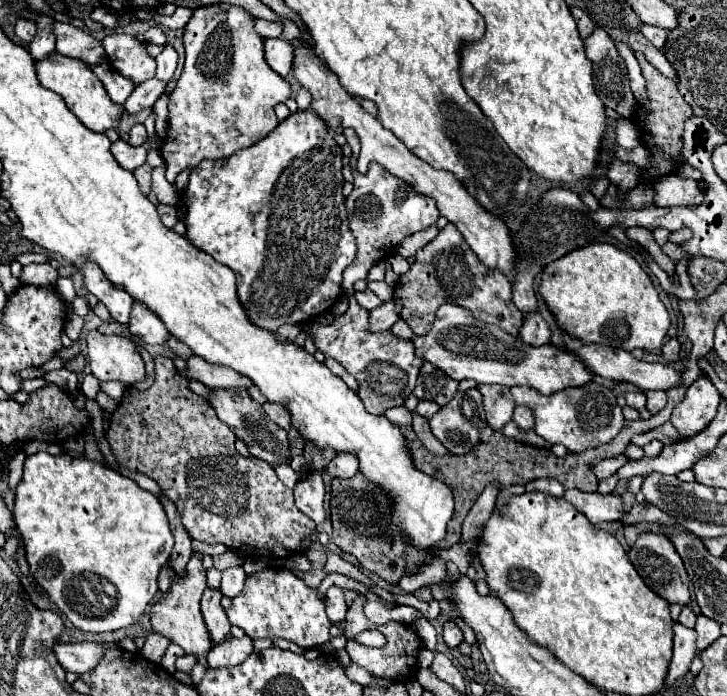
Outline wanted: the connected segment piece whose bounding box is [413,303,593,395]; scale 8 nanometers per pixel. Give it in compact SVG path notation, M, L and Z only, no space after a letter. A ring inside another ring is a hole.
M445 303L437 309L437 319L429 335L413 337L413 345L417 357L443 369L455 381L475 379L477 383L497 383L505 387L527 385L543 395L551 395L563 391L565 387L581 387L593 377L593 373L575 353L555 345L533 347L521 343L519 337L511 337L495 325L475 319L471 311L451 303Z

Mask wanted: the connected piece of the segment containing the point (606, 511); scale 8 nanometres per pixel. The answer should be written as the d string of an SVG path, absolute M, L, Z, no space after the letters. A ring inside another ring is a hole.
M569 489L563 495L569 503L573 503L577 509L583 511L583 515L591 523L603 523L603 521L623 521L625 507L623 499L617 493L601 495L601 493L583 493L577 489Z

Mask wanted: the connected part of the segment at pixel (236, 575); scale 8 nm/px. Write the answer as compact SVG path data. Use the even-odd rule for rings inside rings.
M229 567L229 569L225 569L223 573L221 573L223 577L221 577L221 593L223 595L227 595L227 597L231 597L231 595L237 595L241 589L243 589L243 585L245 585L245 571L243 571L243 567Z

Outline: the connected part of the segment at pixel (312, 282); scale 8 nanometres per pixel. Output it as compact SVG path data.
M299 109L297 113L291 113L287 119L279 121L277 129L273 129L265 139L257 141L249 149L241 149L231 155L231 159L203 159L201 165L197 165L191 175L189 175L189 185L181 193L181 201L185 205L185 227L187 233L185 237L189 239L191 245L197 249L209 253L215 261L227 265L235 275L237 275L237 297L241 299L245 313L249 315L249 321L253 325L259 325L261 329L275 331L285 323L311 323L315 317L327 313L339 299L341 299L341 279L343 271L353 263L357 245L353 239L353 233L349 231L349 221L347 221L347 211L345 211L345 197L341 193L343 187L343 175L341 175L341 147L333 141L333 135L329 133L325 121L311 109Z

